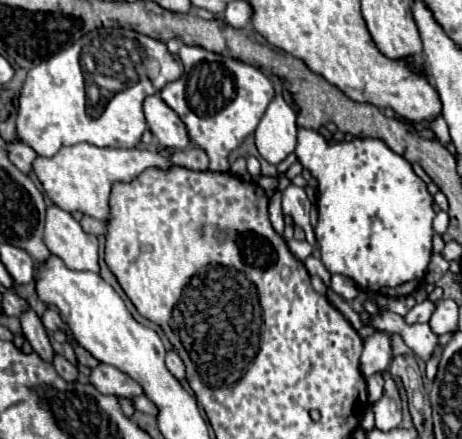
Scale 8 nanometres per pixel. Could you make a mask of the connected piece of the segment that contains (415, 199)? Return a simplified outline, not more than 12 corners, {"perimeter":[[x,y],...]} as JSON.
{"perimeter":[[298,129],[320,259],[412,293],[434,197],[382,139]]}

